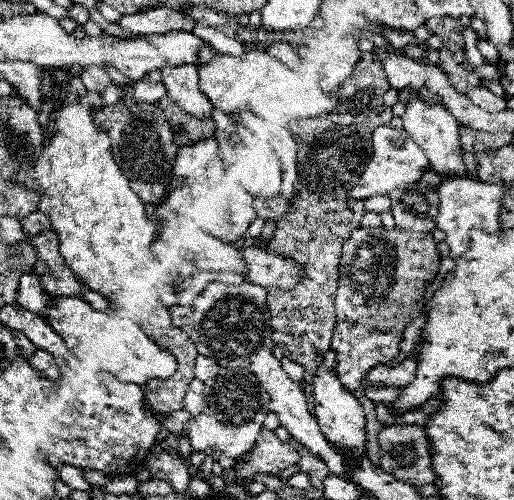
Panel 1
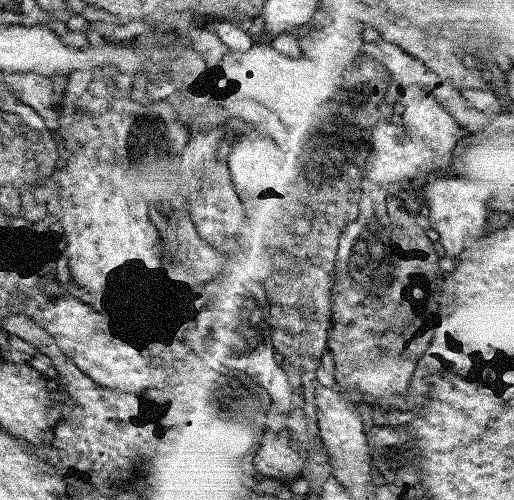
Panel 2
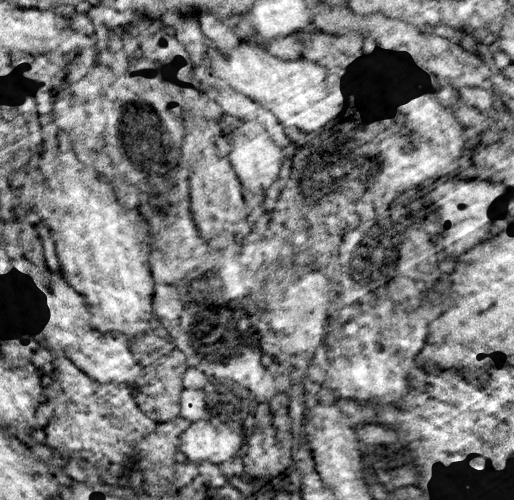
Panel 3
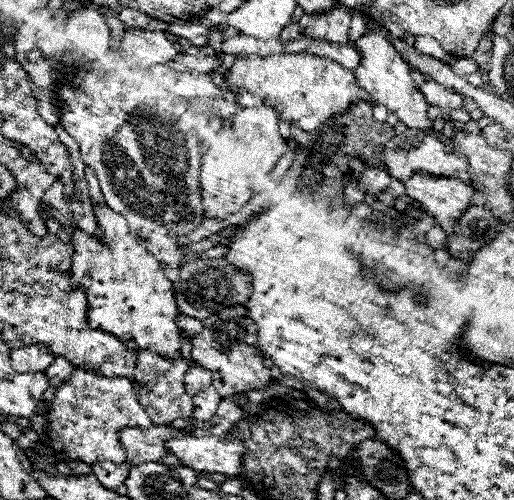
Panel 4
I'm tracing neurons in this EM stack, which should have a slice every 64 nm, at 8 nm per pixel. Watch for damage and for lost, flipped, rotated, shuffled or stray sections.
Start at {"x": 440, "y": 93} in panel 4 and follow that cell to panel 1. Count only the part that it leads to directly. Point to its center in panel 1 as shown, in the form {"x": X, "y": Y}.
{"x": 487, "y": 99}

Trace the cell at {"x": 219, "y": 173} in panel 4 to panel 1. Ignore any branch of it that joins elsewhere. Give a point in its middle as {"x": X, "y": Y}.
{"x": 223, "y": 214}

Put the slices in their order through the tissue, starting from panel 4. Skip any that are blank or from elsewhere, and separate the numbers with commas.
4, 3, 2, 1

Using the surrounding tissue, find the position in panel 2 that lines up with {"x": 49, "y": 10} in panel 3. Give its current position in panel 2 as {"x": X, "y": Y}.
{"x": 36, "y": 27}

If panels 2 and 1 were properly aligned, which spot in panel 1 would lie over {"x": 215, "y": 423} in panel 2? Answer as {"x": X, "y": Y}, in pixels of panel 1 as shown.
{"x": 213, "y": 425}

